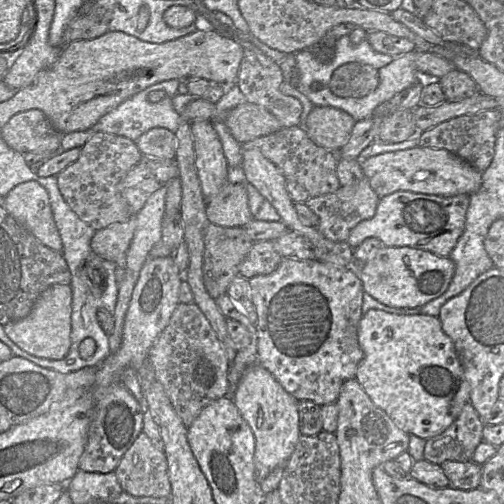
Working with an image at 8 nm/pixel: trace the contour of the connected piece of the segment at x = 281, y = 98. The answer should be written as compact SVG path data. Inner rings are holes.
M224 29L218 32L231 36L242 46L243 58L240 63L236 84L244 95L246 102L262 106L268 110L278 119L282 128L300 126L302 105L295 97L280 92L279 87L284 81L284 76L279 64L268 58L250 41L236 36L232 33L232 29Z

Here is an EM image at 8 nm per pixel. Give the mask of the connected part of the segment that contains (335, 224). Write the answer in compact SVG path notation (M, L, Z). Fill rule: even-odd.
M363 177L357 183L340 186L335 192L317 197L309 197L306 205L318 217L318 231L333 242L346 242L350 231L361 221L371 218L377 209L380 197Z

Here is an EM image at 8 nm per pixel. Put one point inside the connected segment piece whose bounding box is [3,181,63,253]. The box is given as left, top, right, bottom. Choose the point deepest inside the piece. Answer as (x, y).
(28, 203)

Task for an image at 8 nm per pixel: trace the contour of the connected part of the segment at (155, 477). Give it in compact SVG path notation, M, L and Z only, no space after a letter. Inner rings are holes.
M143 432L125 452L114 473L122 489L132 496L161 498L171 495L168 463L164 449L159 449Z

